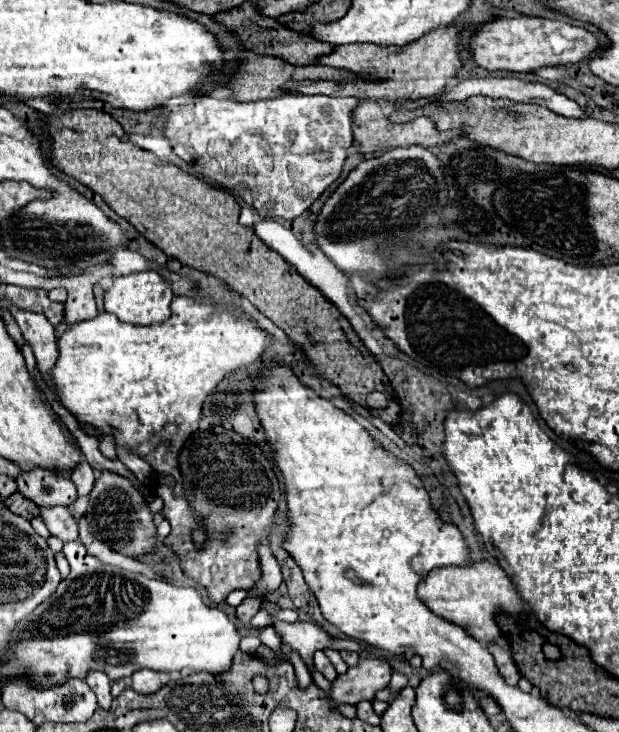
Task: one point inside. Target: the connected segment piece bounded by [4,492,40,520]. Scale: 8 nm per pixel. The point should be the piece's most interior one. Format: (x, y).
(18, 505)

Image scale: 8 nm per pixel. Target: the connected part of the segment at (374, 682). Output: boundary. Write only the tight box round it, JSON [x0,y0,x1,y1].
[330,656,392,704]

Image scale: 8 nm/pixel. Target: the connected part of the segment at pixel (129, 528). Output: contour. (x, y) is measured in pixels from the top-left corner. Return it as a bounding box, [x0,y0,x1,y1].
[86,470,158,558]

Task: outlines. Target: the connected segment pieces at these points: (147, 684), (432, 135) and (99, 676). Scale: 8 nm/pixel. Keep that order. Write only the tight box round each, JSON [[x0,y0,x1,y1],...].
[[132,670,170,694],[352,100,462,154],[86,672,112,710]]

